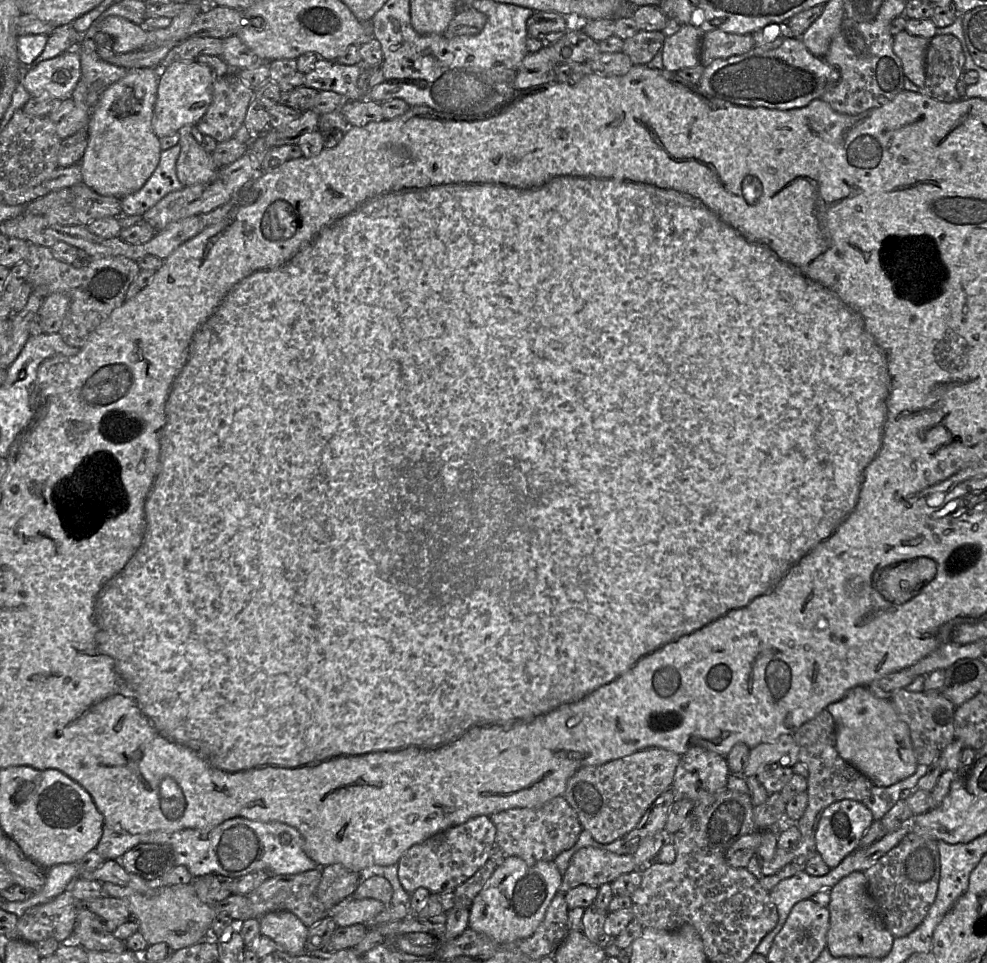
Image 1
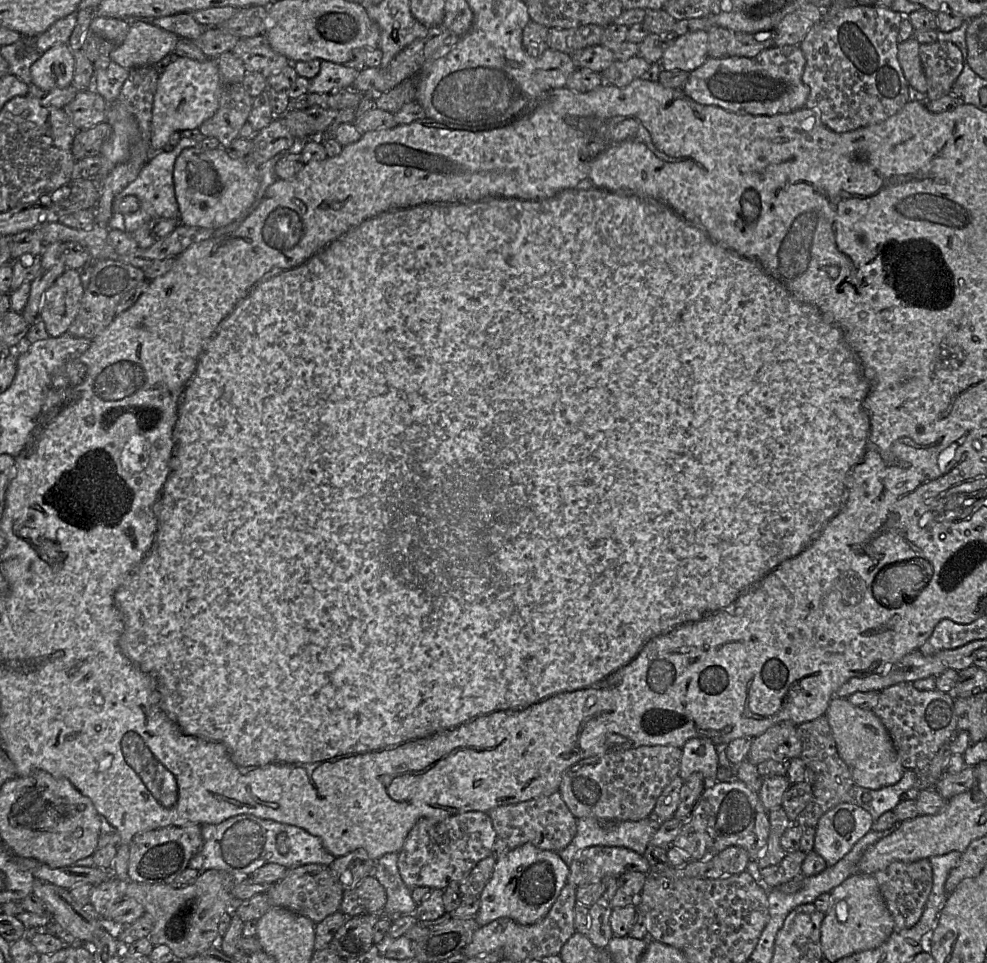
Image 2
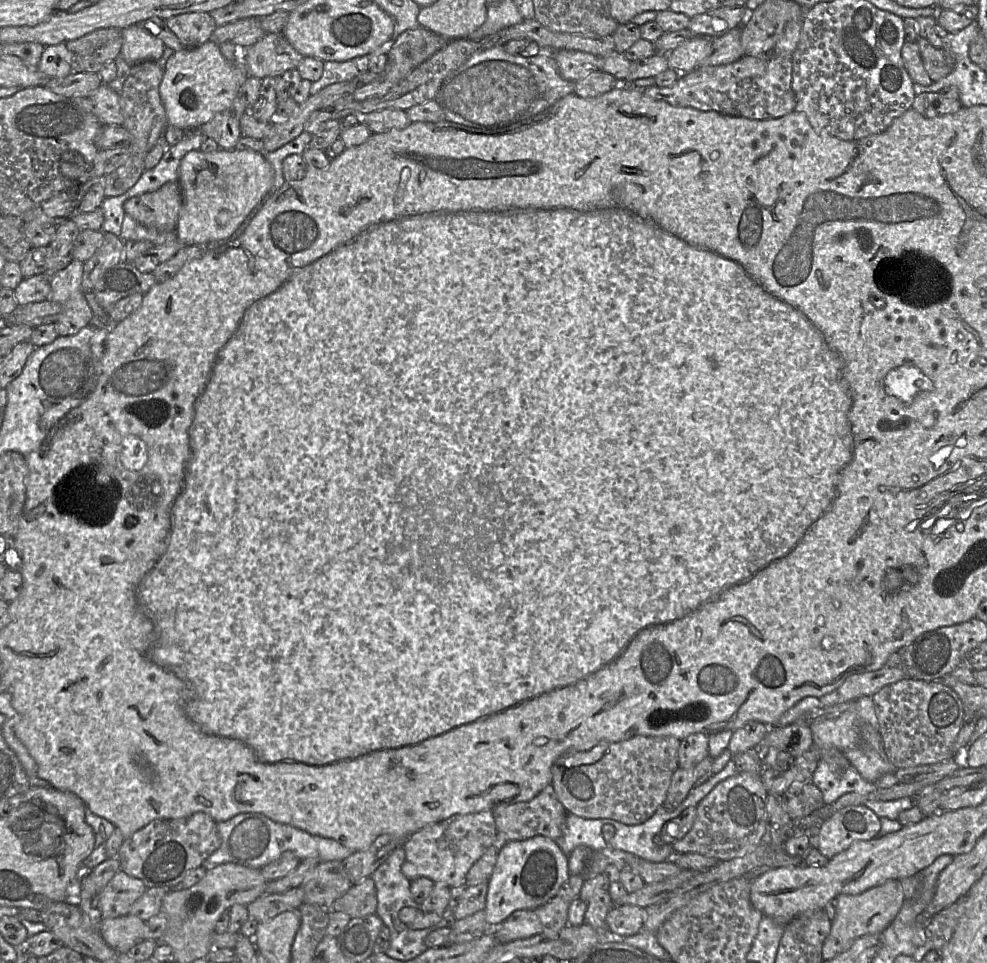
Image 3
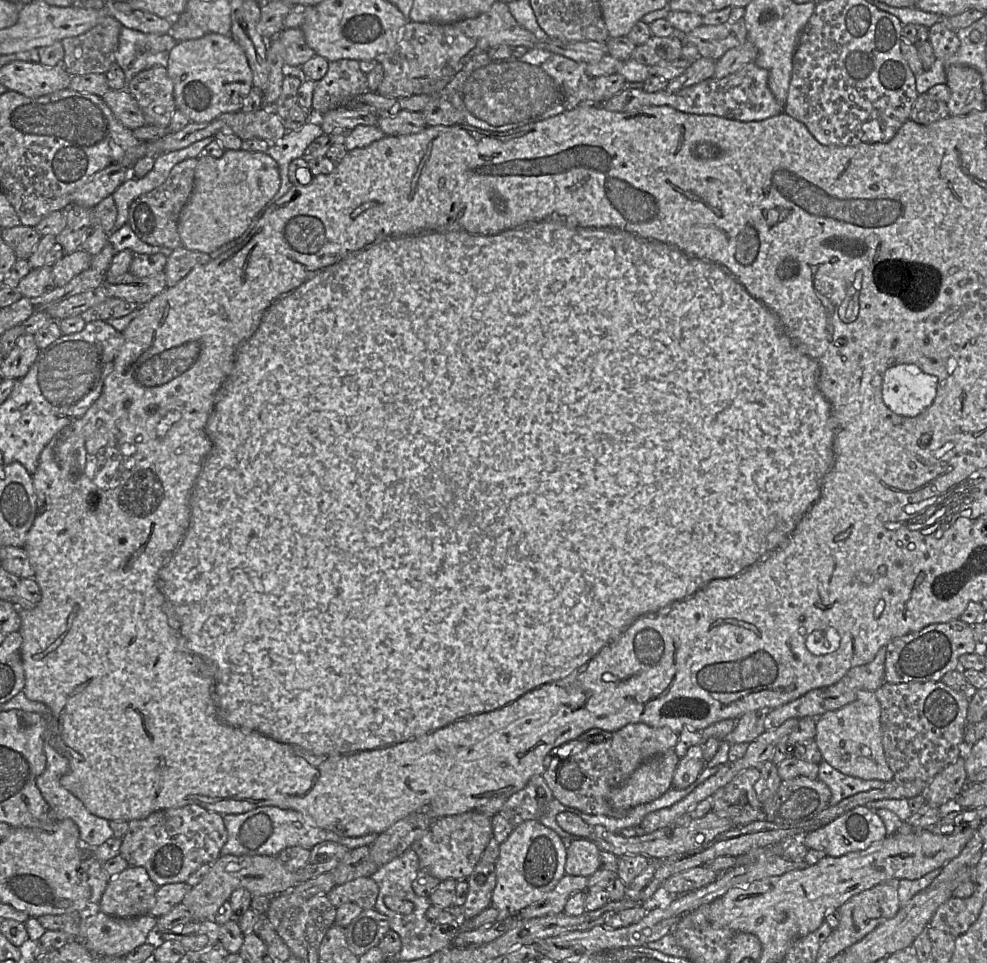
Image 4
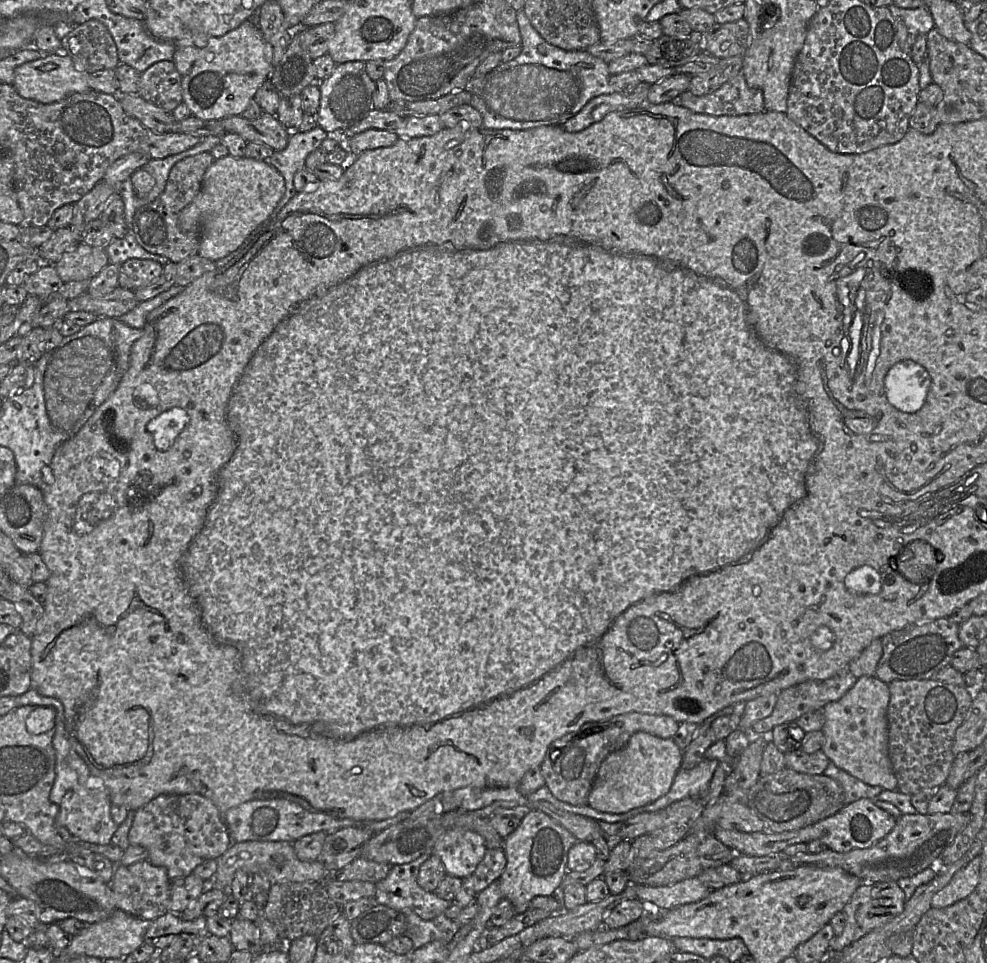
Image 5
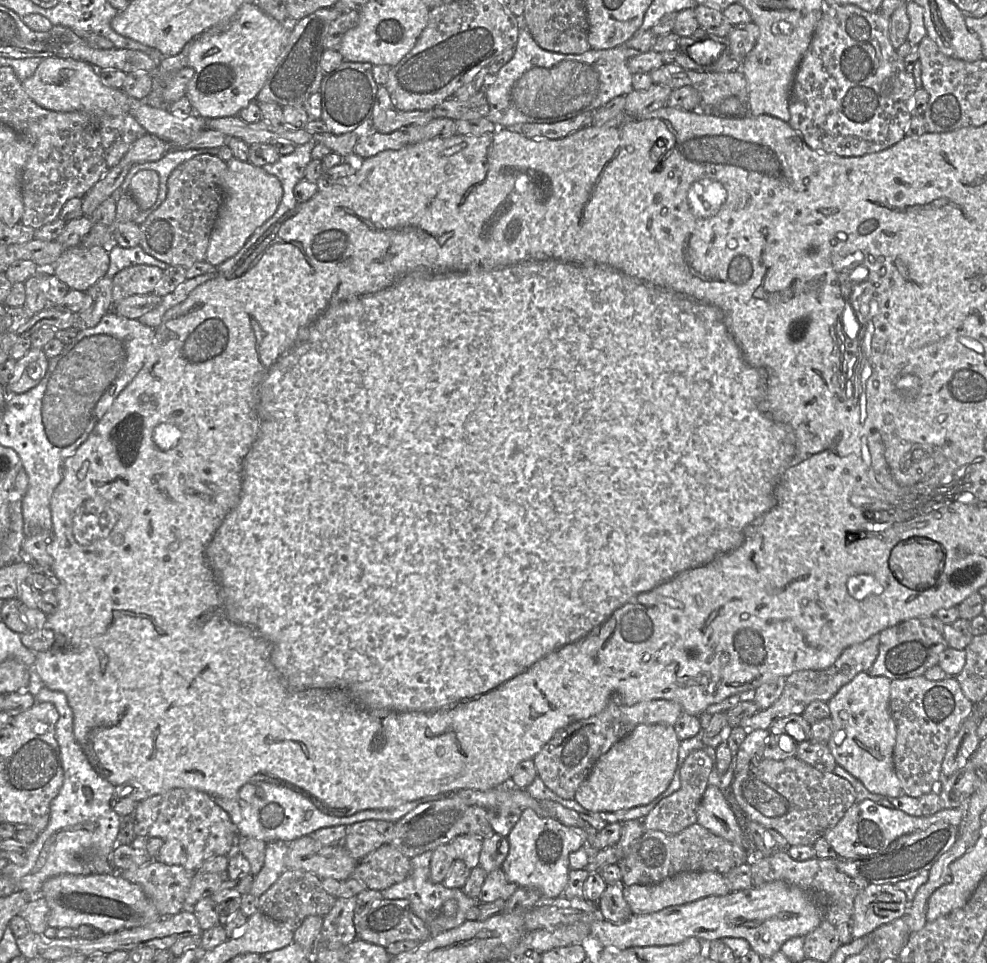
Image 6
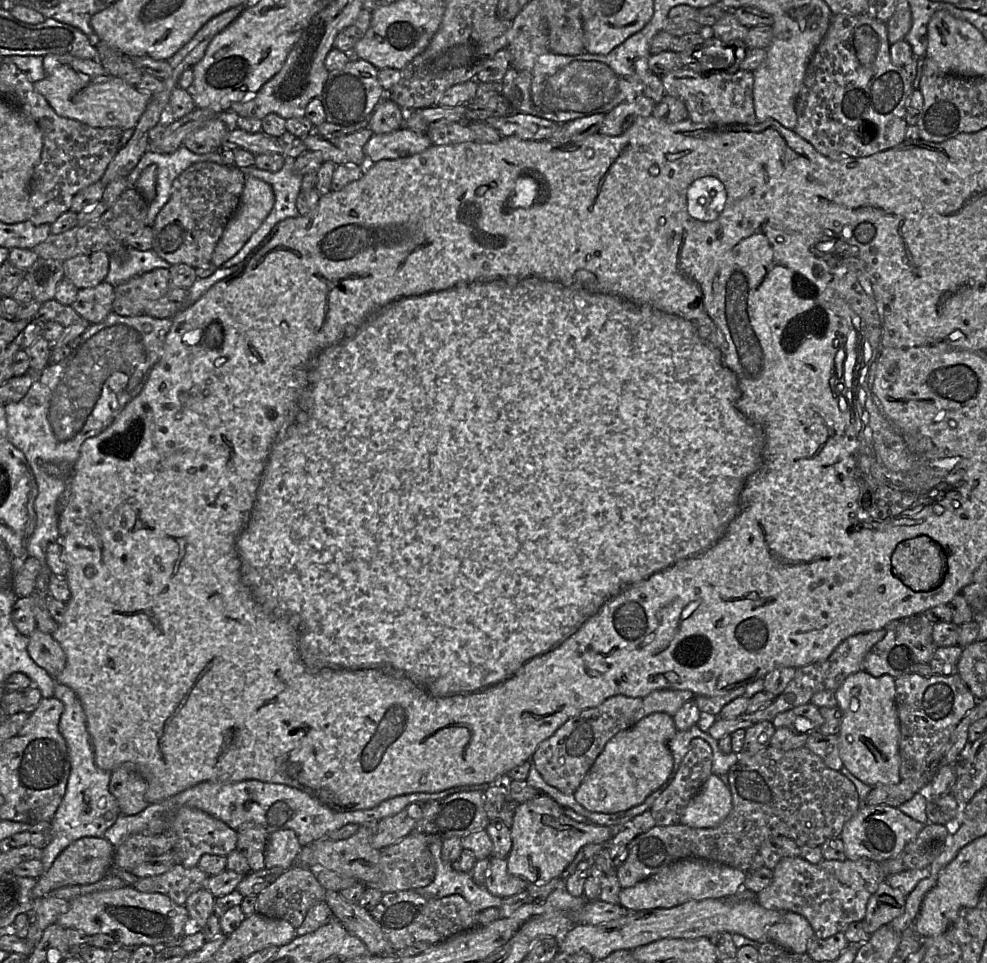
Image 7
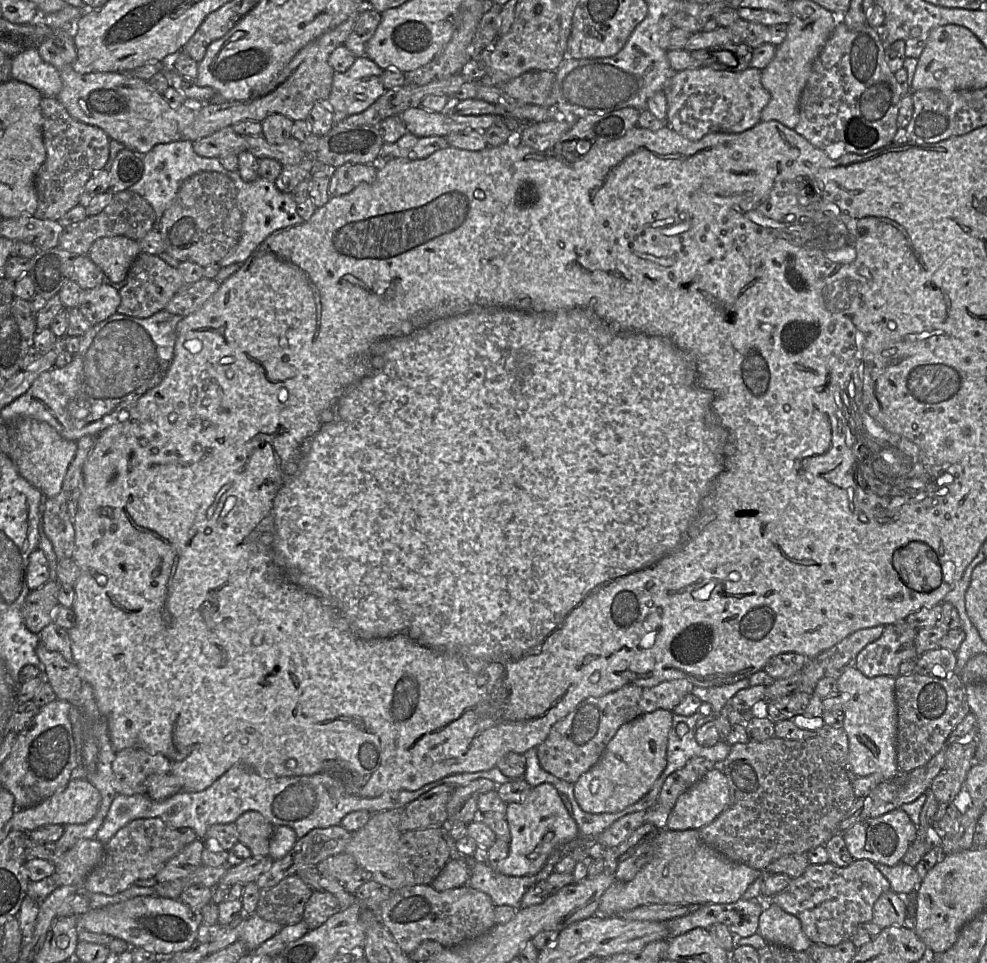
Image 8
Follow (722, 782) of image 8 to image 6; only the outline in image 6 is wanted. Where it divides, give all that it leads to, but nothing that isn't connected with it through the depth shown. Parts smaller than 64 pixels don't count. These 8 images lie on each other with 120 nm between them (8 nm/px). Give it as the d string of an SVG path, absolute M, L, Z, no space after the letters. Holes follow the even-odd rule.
M707 786L697 809L697 823L713 834L746 848L750 856L750 840L740 827L726 793L718 787Z

